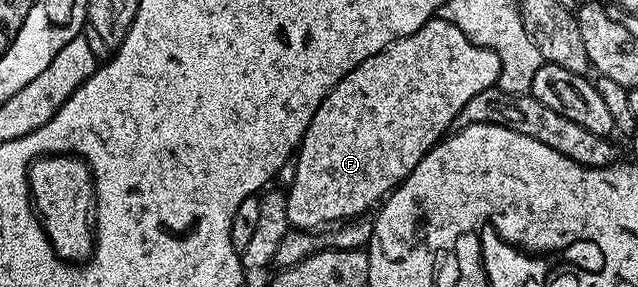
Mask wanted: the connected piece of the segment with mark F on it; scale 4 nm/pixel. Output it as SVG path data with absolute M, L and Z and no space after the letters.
M440 18L427 21L422 28L415 30L415 34L411 34L407 38L399 38L391 46L379 50L379 54L367 58L367 62L355 66L355 70L347 73L325 95L319 110L315 110L315 118L311 118L311 122L307 126L300 148L295 153L297 169L293 172L293 185L287 188L287 218L290 225L297 230L321 230L326 226L336 226L342 222L356 221L366 215L365 211L368 208L370 210L376 209L398 184L402 184L408 178L411 170L415 170L415 166L419 166L421 159L436 144L441 143L446 133L453 128L453 120L459 114L459 110L463 110L463 106L467 106L467 102L471 98L475 98L475 94L480 94L482 90L494 87L500 73L499 54L495 54L495 50L484 48L475 42L471 42L467 38L467 34L463 34L463 30L459 30L459 26Z

